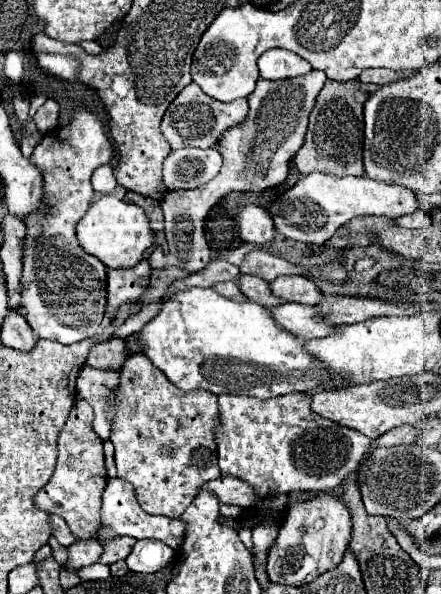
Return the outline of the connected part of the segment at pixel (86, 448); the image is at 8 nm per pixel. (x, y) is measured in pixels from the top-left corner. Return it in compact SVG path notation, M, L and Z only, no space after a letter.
M78 398L74 402L74 408L68 416L64 430L60 432L56 470L48 486L44 486L44 490L40 490L34 498L40 510L62 516L66 524L70 526L72 534L76 534L76 538L96 536L96 530L100 528L100 498L106 488L106 466L104 466L102 440L92 430L92 420L94 420L92 406L86 400Z

